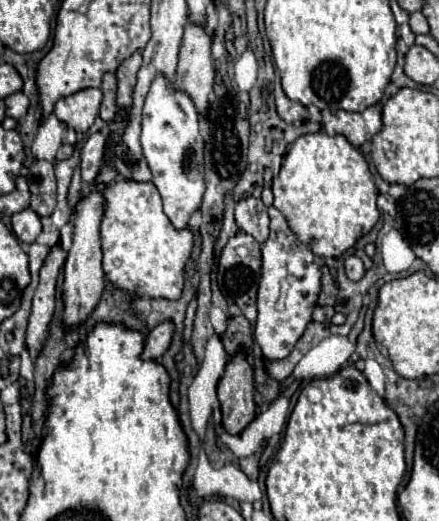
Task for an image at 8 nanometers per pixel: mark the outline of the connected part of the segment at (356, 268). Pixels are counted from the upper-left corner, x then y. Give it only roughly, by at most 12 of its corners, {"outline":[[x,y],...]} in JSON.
{"outline":[[358,256],[344,260],[346,276],[358,282],[364,276],[364,264]]}

